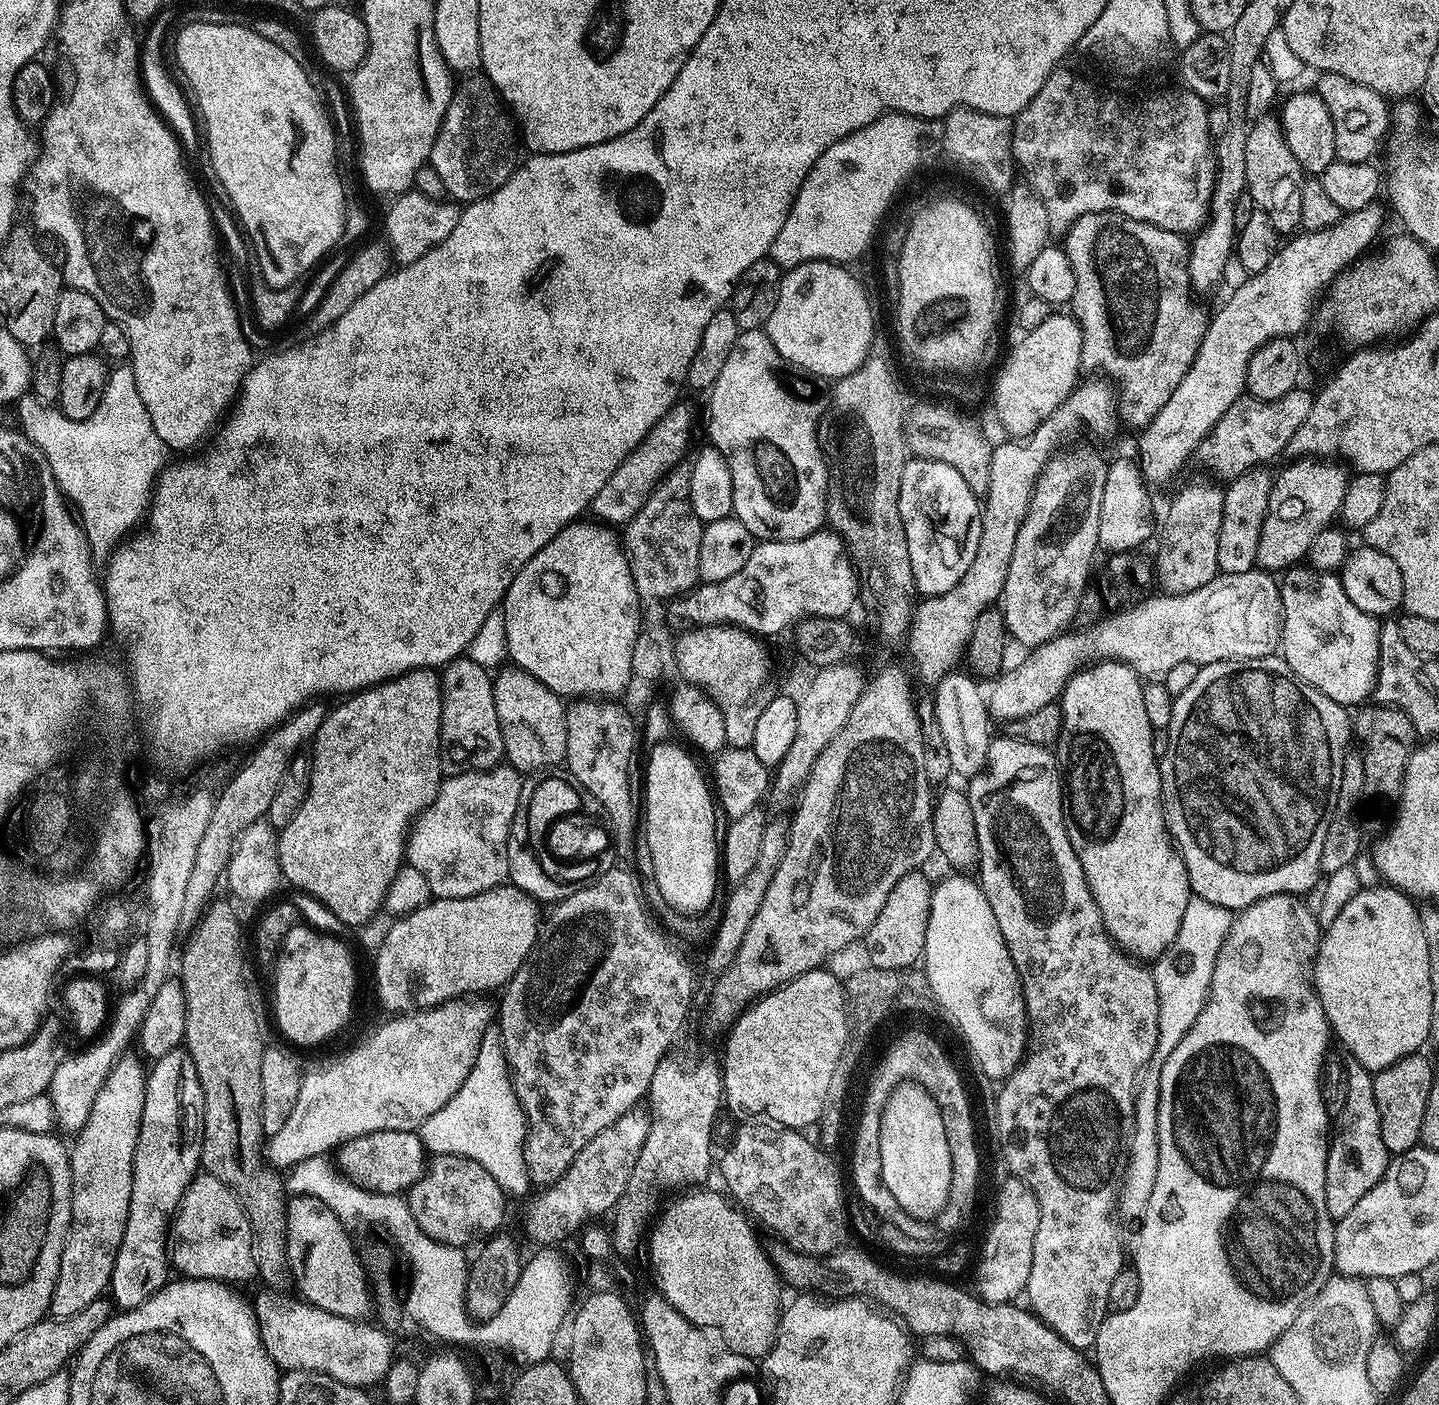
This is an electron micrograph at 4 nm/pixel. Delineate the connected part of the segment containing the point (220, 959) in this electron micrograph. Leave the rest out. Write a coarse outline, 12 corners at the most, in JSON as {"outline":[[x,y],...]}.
{"outline":[[213,899],[178,956],[200,1163],[244,1207],[256,1275],[287,1289],[266,1163],[266,1047],[240,920]]}

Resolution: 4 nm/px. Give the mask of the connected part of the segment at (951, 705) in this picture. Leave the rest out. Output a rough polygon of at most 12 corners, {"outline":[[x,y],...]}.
{"outline":[[967,671],[936,684],[938,726],[958,777],[988,765],[988,701]]}

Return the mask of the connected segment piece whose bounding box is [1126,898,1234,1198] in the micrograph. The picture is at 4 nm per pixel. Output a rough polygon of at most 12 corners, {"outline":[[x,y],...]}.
{"outline":[[1188,901],[1151,965],[1158,1046],[1136,1092],[1127,1195],[1158,1178],[1160,1075],[1208,1001],[1234,916]]}

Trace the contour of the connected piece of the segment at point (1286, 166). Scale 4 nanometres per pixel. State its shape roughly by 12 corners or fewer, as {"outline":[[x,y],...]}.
{"outline":[[1275,115],[1246,138],[1246,190],[1295,233],[1306,173]]}

